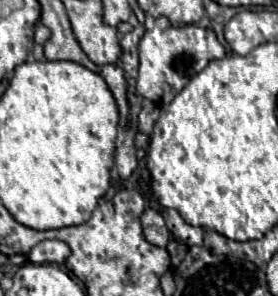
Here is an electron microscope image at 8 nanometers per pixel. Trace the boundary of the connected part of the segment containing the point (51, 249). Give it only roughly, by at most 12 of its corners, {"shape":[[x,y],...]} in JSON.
{"shape":[[43,240],[29,252],[29,262],[63,264],[69,246]]}

